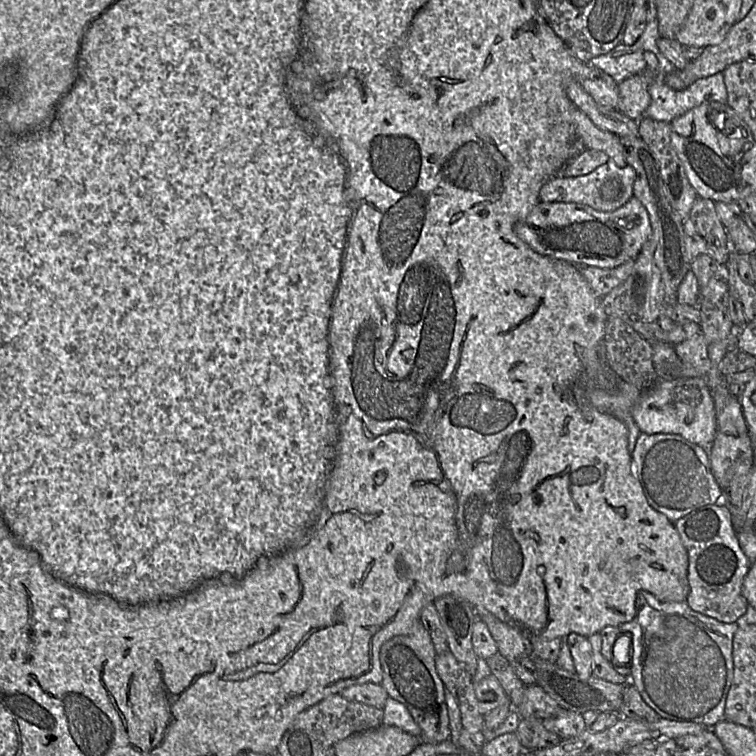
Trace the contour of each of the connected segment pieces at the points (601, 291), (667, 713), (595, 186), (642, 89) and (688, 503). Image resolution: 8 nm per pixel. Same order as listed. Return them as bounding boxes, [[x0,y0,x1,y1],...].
[[581,261,633,299],[620,592,739,729],[539,159,636,212],[618,72,650,120],[631,432,723,524]]

